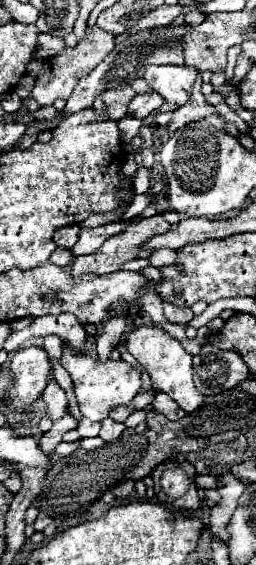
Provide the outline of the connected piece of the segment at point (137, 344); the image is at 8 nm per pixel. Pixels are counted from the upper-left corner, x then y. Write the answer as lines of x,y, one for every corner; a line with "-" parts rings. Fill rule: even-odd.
139,326
129,334
125,346
127,346
127,352
149,372
153,380
153,388
169,394
179,404
181,410
191,414
205,402
205,396
195,388
195,382
193,382
191,354
165,330
155,326

